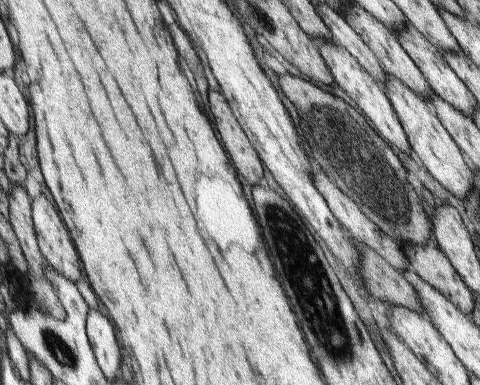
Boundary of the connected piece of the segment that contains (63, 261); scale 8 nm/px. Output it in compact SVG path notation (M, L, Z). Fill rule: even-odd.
M43 193L39 199L33 201L38 240L48 263L71 281L75 283L81 281L83 279L81 255L61 213Z

